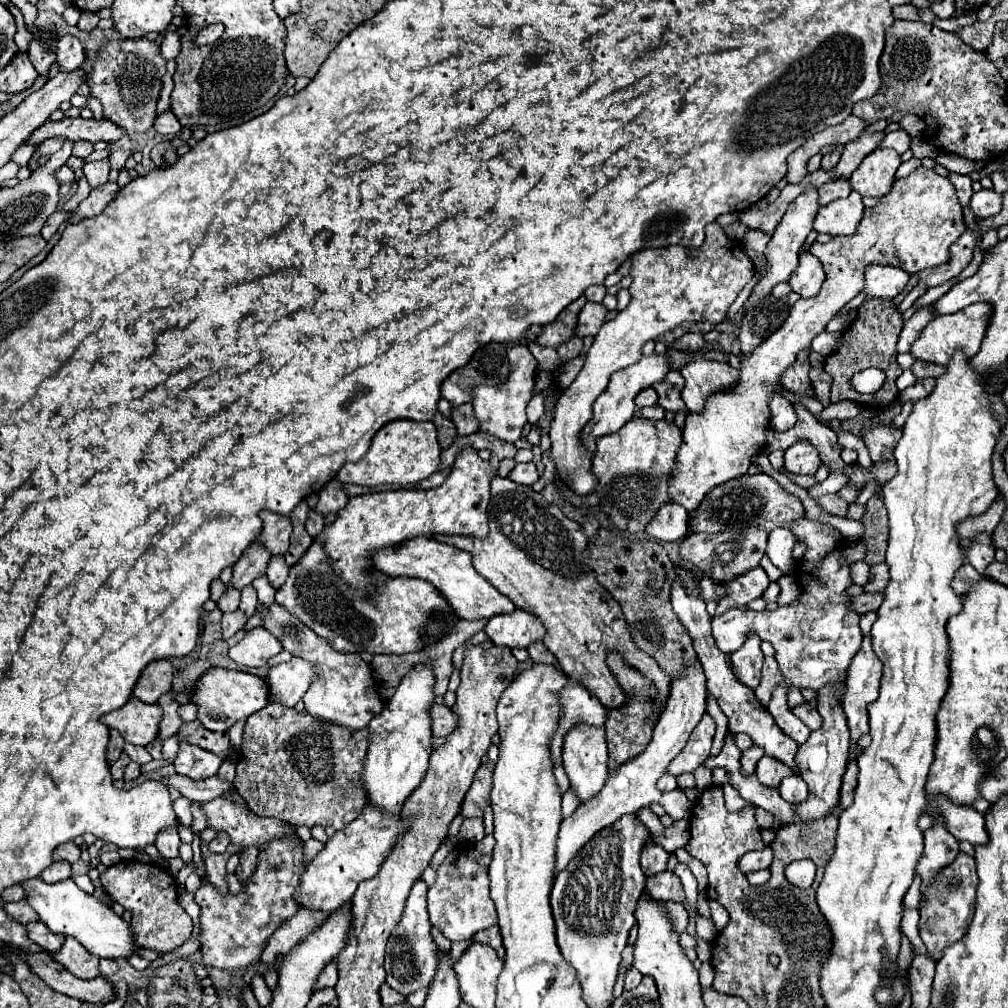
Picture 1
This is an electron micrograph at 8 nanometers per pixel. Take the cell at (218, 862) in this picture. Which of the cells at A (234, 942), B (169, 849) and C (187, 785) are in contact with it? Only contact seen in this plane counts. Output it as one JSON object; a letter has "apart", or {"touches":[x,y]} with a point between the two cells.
{"A":{"touches":[216,887]},"B":"apart","C":"apart"}

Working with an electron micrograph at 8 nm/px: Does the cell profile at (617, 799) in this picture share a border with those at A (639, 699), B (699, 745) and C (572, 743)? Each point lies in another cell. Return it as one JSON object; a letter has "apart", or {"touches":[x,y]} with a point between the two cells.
{"A":{"touches":[637,754]},"B":{"touches":[685,744]},"C":{"touches":[598,791]}}

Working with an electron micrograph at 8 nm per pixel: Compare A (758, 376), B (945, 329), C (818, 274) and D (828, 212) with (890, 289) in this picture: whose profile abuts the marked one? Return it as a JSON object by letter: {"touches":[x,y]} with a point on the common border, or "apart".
{"A":{"touches":[885,265]},"B":"apart","C":"apart","D":"apart"}

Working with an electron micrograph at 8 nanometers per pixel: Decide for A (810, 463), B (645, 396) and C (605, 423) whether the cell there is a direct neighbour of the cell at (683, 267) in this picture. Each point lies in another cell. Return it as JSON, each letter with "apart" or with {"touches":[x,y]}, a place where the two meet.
{"A":"apart","B":"apart","C":{"touches":[596,399]}}

